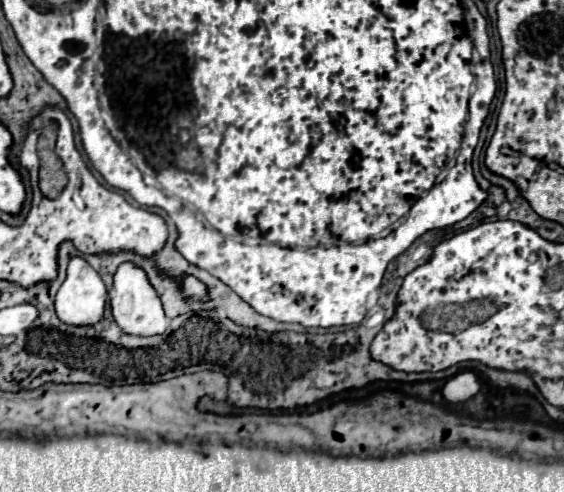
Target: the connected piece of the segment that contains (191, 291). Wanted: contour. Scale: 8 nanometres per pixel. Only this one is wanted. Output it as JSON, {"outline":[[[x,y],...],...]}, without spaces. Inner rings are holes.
{"outline":[[[182,277],[182,287],[184,287],[184,297],[206,299],[206,287],[198,279],[194,279],[194,277]]]}

